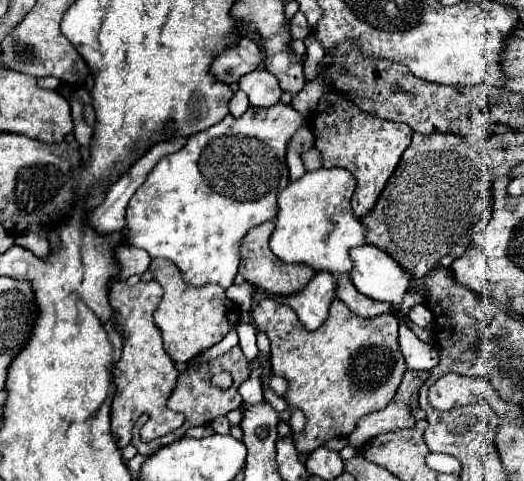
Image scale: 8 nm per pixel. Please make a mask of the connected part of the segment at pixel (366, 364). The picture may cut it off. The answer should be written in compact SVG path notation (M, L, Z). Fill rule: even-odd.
M263 298L251 316L257 330L263 330L271 340L273 374L287 380L287 392L283 400L289 404L289 408L301 410L307 418L305 428L293 436L293 442L299 454L309 454L331 438L349 436L361 416L367 416L375 410L383 410L395 396L401 384L401 378L407 370L405 358L397 342L399 320L391 312L375 316L375 318L359 318L341 300L335 298L327 320L317 330L307 330L297 318L297 314L293 312L293 308L279 304L271 298Z

